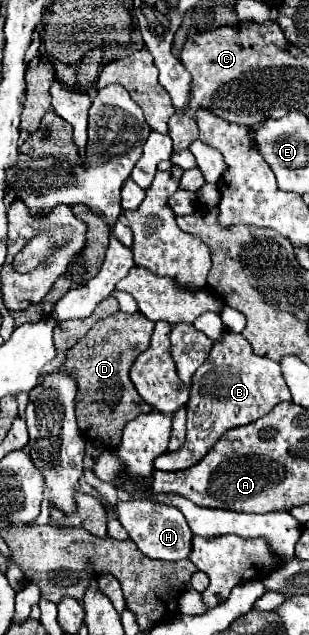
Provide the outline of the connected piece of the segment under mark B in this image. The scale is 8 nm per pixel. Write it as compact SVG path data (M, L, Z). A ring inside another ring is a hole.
M223 332L221 340L213 342L209 358L193 374L191 396L187 402L187 440L181 450L157 457L155 469L191 468L207 454L225 430L255 422L283 400L291 400L291 394L289 386L285 386L285 378L281 378L281 364L253 354L253 348L243 334Z

